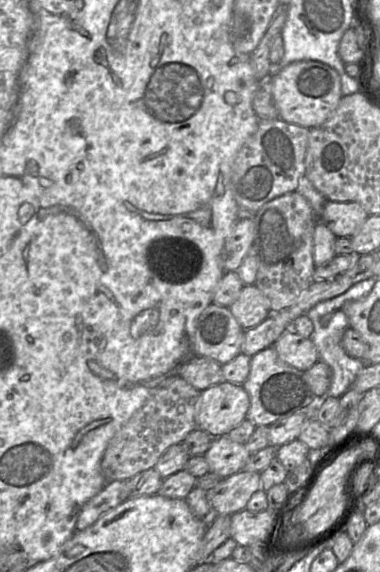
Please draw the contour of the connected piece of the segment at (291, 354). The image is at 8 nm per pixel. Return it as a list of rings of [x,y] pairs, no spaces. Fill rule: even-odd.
[[[286,329],[273,347],[283,362],[300,371],[308,370],[319,360],[311,339],[302,337],[292,329]]]

